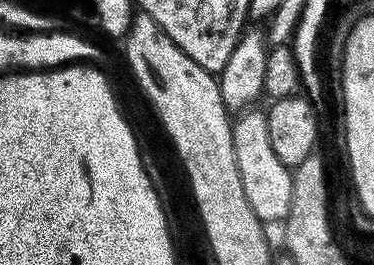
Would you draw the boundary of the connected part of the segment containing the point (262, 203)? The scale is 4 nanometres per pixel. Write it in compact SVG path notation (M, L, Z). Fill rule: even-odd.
M249 108L239 115L232 123L232 139L234 140L234 156L238 160L238 176L242 176L242 192L246 192L246 200L250 200L250 208L254 216L260 218L261 223L283 223L290 212L292 203L292 175L293 171L278 155L274 153L274 147L270 145L270 128L268 127L268 115L263 109Z

